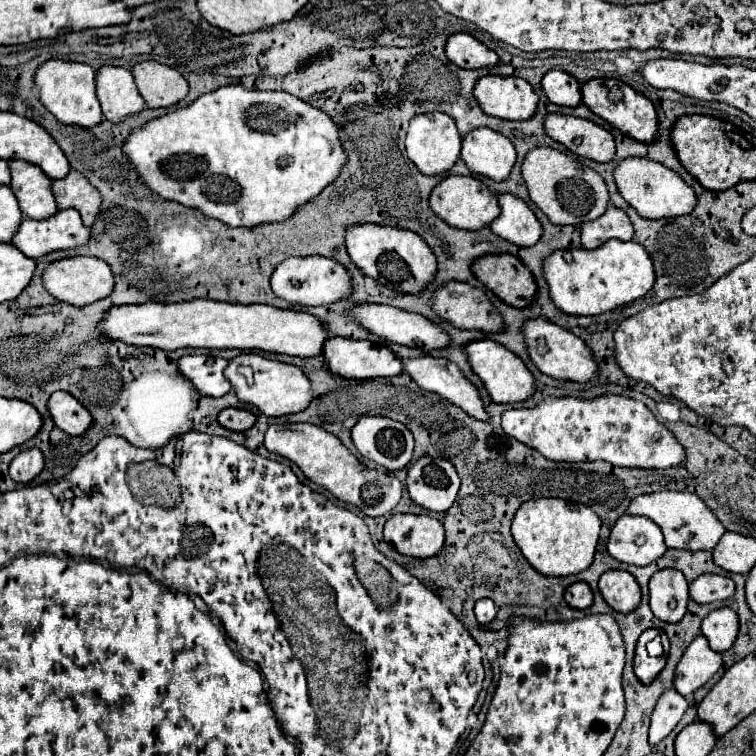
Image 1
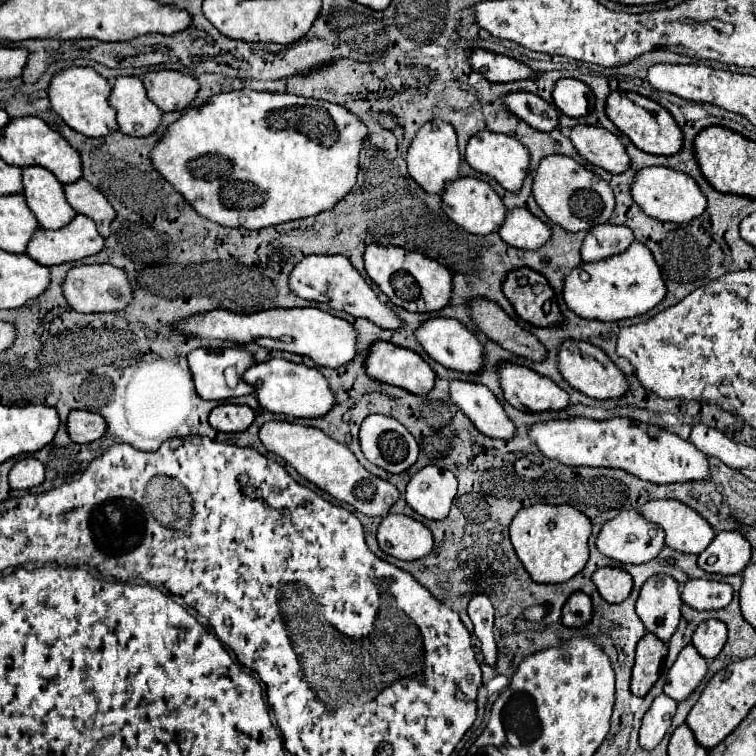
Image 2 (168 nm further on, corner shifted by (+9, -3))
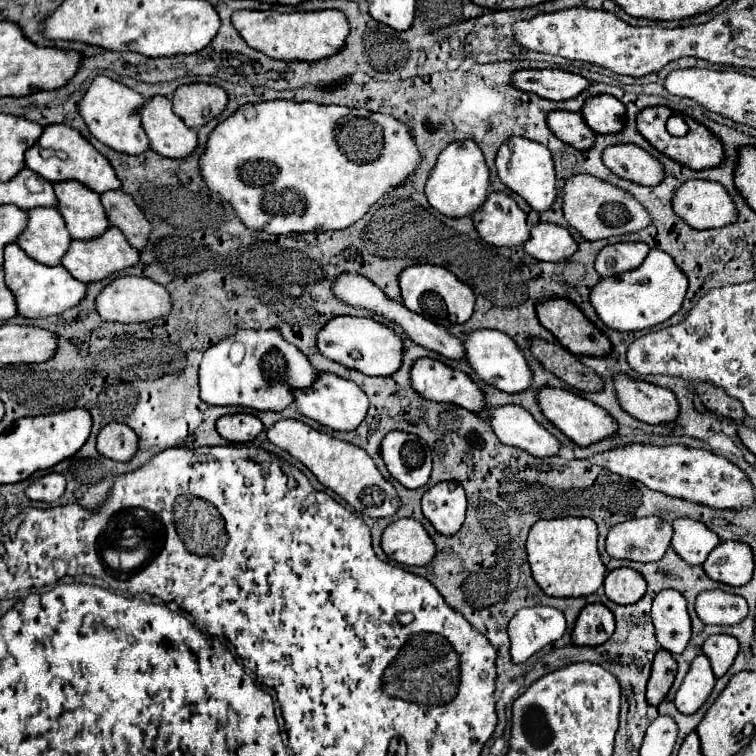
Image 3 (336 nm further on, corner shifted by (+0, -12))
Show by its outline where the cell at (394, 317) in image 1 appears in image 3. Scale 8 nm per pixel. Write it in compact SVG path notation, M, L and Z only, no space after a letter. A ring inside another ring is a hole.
M477 330L477 332L471 332L467 338L463 338L463 344L467 348L469 364L485 382L497 386L503 392L525 392L531 386L533 372L529 368L529 362L525 354L519 350L517 342L505 332Z

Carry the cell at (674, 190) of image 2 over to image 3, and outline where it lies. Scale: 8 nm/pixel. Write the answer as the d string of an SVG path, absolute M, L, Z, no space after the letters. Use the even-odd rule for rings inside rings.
M709 180L685 182L675 192L673 210L695 230L723 228L735 224L739 216L731 194L719 182Z

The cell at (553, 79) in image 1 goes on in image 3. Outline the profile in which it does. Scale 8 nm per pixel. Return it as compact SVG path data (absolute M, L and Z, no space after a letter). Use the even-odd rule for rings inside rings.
M607 94L593 96L583 106L583 118L597 134L621 132L625 128L623 116L625 116L623 104Z

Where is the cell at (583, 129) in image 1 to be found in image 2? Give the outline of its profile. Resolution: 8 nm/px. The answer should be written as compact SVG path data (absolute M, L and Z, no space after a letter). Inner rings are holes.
M576 125L570 129L570 141L576 151L592 165L602 167L612 173L622 173L628 169L628 155L624 143L606 129Z

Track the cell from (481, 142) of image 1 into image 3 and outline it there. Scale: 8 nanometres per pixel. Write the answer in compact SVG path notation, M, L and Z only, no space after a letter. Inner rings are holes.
M511 136L499 150L497 154L497 172L501 182L511 188L515 194L519 194L523 200L527 200L527 204L537 210L537 212L545 212L553 206L555 198L557 198L557 184L555 184L555 164L553 164L553 156L551 152L533 140L527 138L519 138L519 136Z

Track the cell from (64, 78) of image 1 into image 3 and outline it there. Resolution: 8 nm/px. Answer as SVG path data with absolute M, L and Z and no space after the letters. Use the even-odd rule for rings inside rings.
M97 76L93 80L93 84L89 86L89 90L85 92L81 104L79 104L79 112L83 116L83 120L87 122L91 134L95 138L99 138L103 144L111 146L117 152L125 152L125 154L139 154L139 152L147 152L149 150L149 140L147 134L143 132L141 120L137 110L143 108L143 104L147 102L145 96L141 96L139 92L135 92L133 88L115 82L107 76Z

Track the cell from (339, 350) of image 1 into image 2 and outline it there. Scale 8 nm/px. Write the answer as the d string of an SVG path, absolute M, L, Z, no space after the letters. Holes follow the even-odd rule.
M386 341L370 345L364 359L364 371L376 381L396 385L418 395L426 395L436 381L434 371L418 353Z

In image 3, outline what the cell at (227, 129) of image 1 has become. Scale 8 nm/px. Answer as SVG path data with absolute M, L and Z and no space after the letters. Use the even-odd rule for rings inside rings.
M271 100L245 104L233 116L223 120L209 136L199 168L209 190L231 202L249 228L281 234L343 230L355 224L383 194L405 184L419 164L421 156L411 136L411 128L393 116L347 106Z

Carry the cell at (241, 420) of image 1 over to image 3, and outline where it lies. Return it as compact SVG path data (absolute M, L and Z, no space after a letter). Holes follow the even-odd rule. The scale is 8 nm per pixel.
M253 414L221 416L217 422L217 432L229 442L251 442L261 430L263 422Z

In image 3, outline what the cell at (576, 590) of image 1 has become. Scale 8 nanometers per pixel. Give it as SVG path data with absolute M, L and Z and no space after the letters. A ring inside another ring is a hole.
M587 604L573 628L573 646L599 646L611 638L615 630L615 618L603 604Z

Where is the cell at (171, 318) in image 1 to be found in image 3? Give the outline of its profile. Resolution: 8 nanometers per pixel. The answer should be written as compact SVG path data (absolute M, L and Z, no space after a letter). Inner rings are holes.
M337 316L333 318L317 336L317 348L323 356L355 368L367 376L387 376L401 368L403 364L403 338L377 322L375 318L355 318L355 316Z

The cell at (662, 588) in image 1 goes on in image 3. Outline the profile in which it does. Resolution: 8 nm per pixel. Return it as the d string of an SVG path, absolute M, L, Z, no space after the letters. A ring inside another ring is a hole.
M663 590L655 596L651 608L657 642L667 652L681 654L691 638L691 620L685 598L677 590Z

